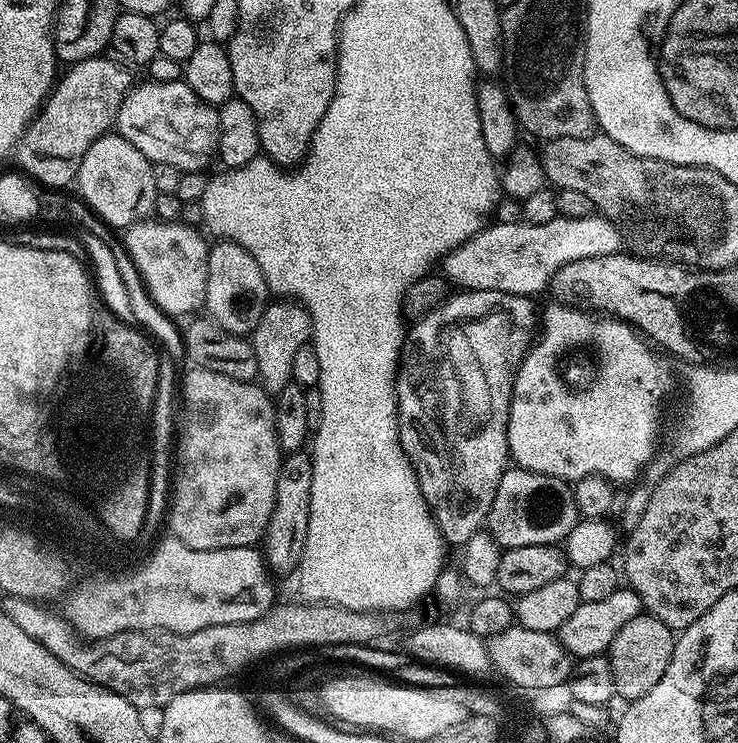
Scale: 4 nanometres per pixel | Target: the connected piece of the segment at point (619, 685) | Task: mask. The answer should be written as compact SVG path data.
M641 614L634 617L614 638L609 646L606 657L610 670L613 671L616 696L624 702L631 702L642 698L642 694L650 694L658 682L662 682L662 674L666 674L666 666L670 666L670 658L674 654L677 633L666 622L657 616Z

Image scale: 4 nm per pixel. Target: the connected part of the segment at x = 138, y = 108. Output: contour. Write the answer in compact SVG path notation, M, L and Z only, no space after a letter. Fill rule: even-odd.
M183 79L137 83L124 99L116 116L115 131L126 138L153 164L166 163L178 171L201 172L216 156L218 111L202 102Z

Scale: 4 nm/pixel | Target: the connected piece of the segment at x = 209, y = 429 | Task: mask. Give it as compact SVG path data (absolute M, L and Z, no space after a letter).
M195 366L182 376L182 404L188 411L188 432L181 431L178 447L174 452L174 479L171 482L170 507L166 524L172 527L171 535L194 550L222 550L223 548L251 548L265 539L268 523L272 521L272 511L276 508L276 491L281 477L282 447L276 433L276 406L273 397L259 383L235 380L226 374Z

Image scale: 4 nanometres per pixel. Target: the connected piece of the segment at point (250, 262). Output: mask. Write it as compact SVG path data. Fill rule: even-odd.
M217 239L208 249L208 277L204 308L207 315L221 324L227 332L250 334L258 326L270 300L268 283L258 262L241 244Z

